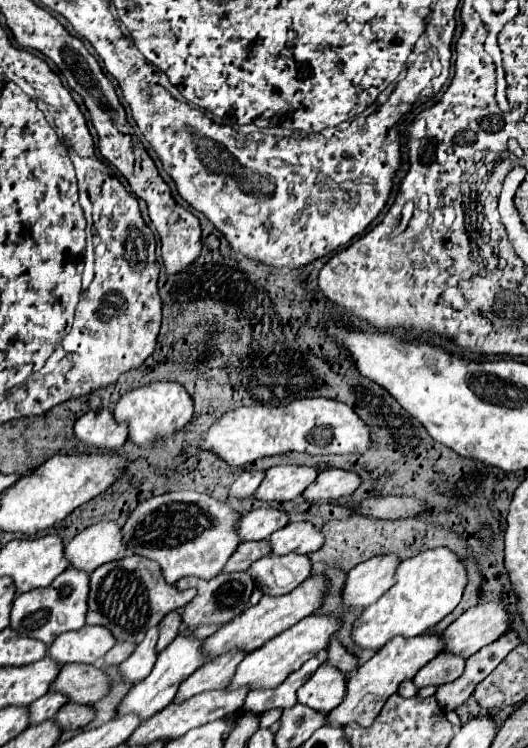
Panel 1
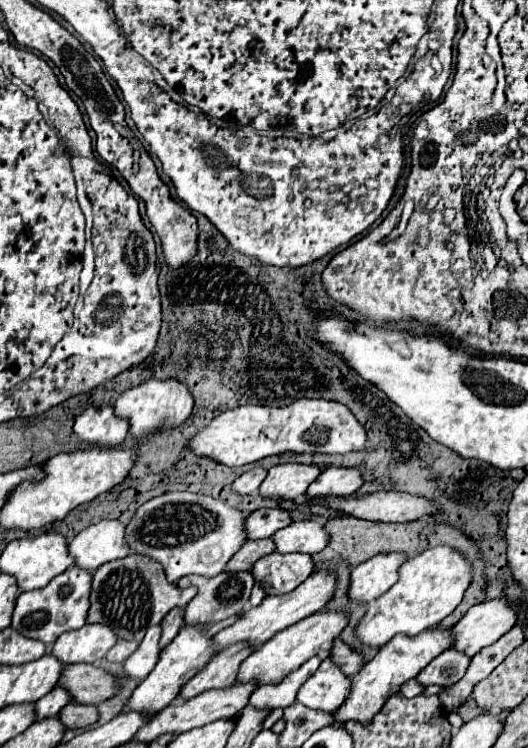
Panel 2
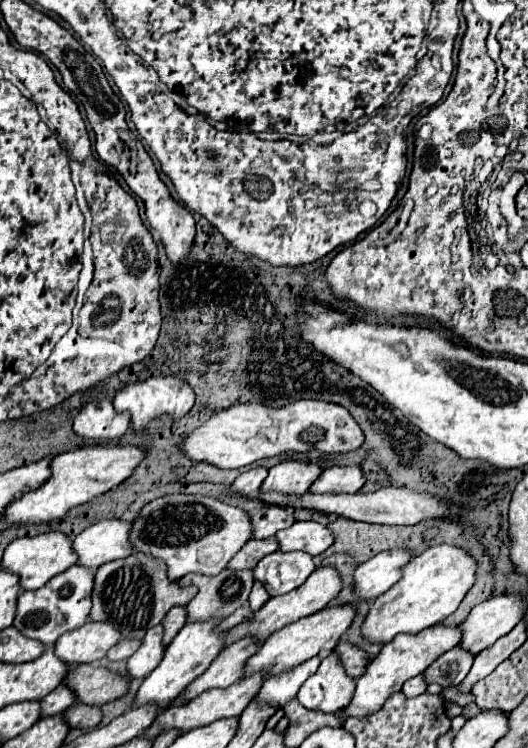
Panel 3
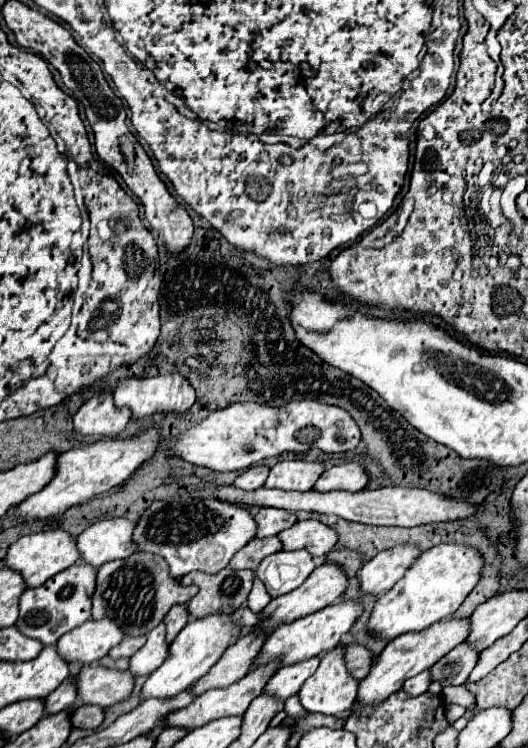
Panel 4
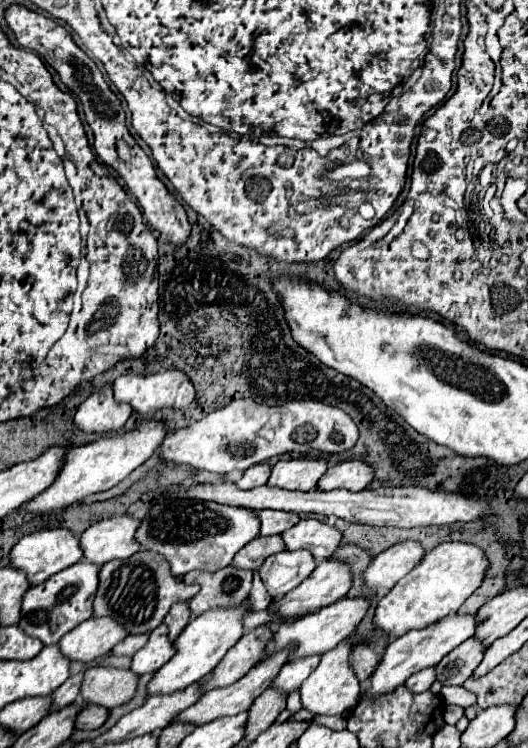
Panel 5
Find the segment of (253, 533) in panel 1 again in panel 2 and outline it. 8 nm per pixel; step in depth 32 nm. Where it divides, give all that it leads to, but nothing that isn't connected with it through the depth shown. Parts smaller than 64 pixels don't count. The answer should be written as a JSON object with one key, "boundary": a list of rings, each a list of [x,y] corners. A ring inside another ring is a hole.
{"boundary":[[[260,508],[252,512],[246,518],[246,532],[248,540],[260,540],[260,538],[270,538],[274,532],[280,528],[286,528],[292,524],[290,512],[282,508]]]}

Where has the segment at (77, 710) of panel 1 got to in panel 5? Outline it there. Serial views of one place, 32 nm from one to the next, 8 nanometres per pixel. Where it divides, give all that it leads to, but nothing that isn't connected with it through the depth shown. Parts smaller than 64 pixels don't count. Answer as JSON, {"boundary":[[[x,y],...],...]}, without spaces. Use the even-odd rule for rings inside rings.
{"boundary":[[[90,704],[90,706],[86,706],[86,710],[82,710],[78,714],[76,728],[78,730],[96,730],[96,728],[100,728],[108,720],[108,712],[110,712],[108,708]]]}

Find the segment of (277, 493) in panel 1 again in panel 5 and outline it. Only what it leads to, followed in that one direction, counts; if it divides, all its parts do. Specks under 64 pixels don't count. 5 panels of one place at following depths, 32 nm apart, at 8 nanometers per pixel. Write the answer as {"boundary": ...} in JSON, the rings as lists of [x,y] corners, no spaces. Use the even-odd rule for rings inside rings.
{"boundary":[[[280,460],[272,468],[272,476],[268,480],[270,486],[278,486],[284,490],[314,490],[322,474],[326,472],[326,460]]]}

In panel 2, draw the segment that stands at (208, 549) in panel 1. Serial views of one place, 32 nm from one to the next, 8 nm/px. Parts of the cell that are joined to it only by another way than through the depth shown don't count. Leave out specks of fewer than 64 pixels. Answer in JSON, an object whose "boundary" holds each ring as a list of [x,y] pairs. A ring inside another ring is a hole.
{"boundary":[[[170,492],[158,498],[152,498],[150,502],[138,508],[138,512],[134,514],[134,518],[130,520],[126,528],[126,542],[130,546],[130,552],[144,554],[158,560],[166,570],[168,582],[178,582],[182,576],[188,576],[188,574],[210,578],[220,574],[226,568],[232,554],[236,554],[236,550],[248,540],[244,522],[246,522],[246,516],[240,510],[216,498],[210,498],[204,494],[192,494],[192,492]]]}

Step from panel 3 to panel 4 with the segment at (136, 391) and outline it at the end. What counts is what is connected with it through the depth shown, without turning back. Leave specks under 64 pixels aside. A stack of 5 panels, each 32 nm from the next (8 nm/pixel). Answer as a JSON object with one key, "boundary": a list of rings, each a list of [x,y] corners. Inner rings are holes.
{"boundary":[[[178,372],[158,374],[150,378],[120,378],[114,388],[114,402],[116,406],[130,406],[134,418],[152,416],[156,412],[186,412],[194,404],[194,388]]]}

